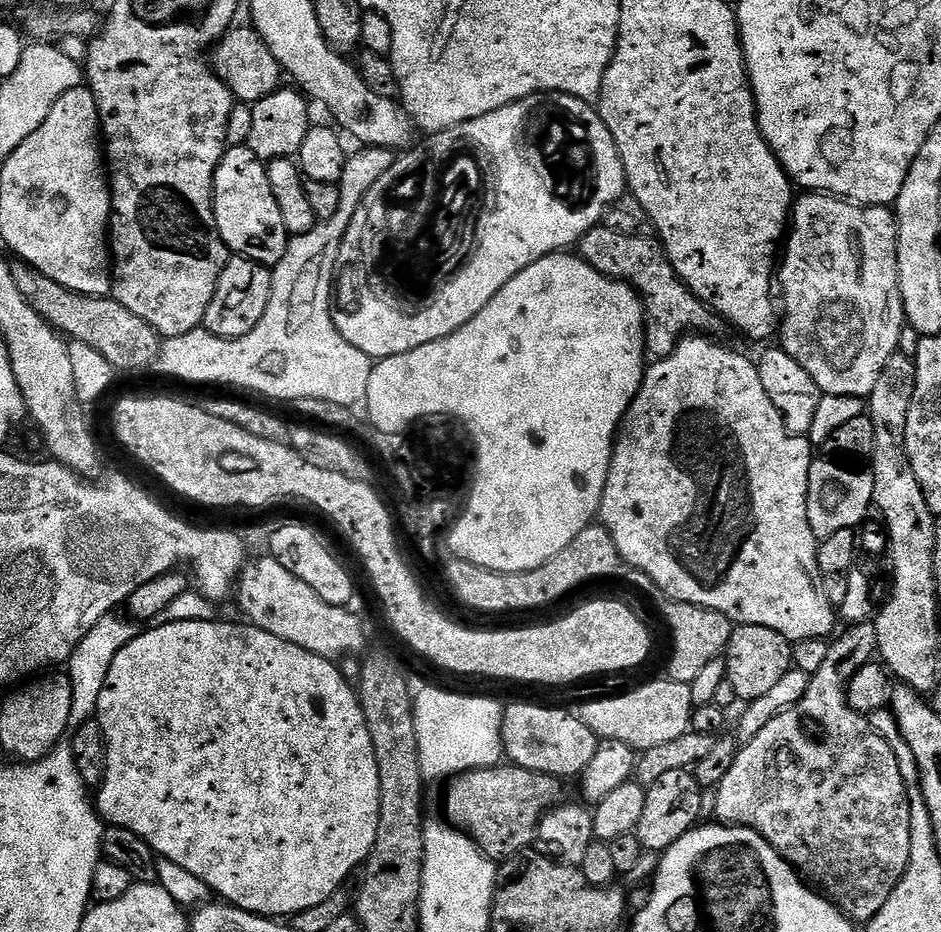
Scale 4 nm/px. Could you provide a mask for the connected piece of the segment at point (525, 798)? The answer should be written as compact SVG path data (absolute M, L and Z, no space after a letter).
M515 766L504 767L473 768L471 772L451 777L447 785L448 797L444 800L444 812L448 815L447 823L453 828L459 828L465 836L469 836L480 847L480 851L493 862L510 860L513 856L521 855L525 850L531 849L540 831L540 819L562 800L561 781L557 777Z

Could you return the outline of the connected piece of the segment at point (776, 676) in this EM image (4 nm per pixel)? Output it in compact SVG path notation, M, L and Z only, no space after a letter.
M738 624L733 627L722 659L728 671L726 679L734 686L737 701L764 700L787 678L788 672L793 671L792 645L793 641L778 634L778 630L766 626Z

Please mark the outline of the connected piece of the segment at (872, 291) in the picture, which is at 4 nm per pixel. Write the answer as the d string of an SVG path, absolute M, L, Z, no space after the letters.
M800 194L795 197L790 213L790 227L786 233L786 243L782 248L782 259L778 264L778 288L784 291L784 308L782 304L782 319L778 324L778 344L784 349L786 354L790 354L790 358L794 358L794 362L798 362L798 366L802 366L802 370L806 370L806 374L810 374L810 378L814 378L814 382L819 386L821 393L826 396L859 396L861 398L868 397L874 390L874 382L878 382L878 374L882 374L882 366L886 366L886 362L890 362L890 358L896 353L900 346L900 335L906 326L904 319L904 306L902 302L902 294L899 286L899 270L898 270L898 230L896 229L896 213L891 207L886 208L870 208L862 204L854 204L851 200L845 200L839 196L830 196L827 194Z

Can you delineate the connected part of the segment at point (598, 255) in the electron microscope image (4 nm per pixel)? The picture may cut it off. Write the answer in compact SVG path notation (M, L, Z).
M597 226L580 239L578 254L611 280L625 281L640 293L644 302L644 347L653 361L666 359L685 334L718 336L726 328L726 322L678 279L659 239L646 234L614 234Z

